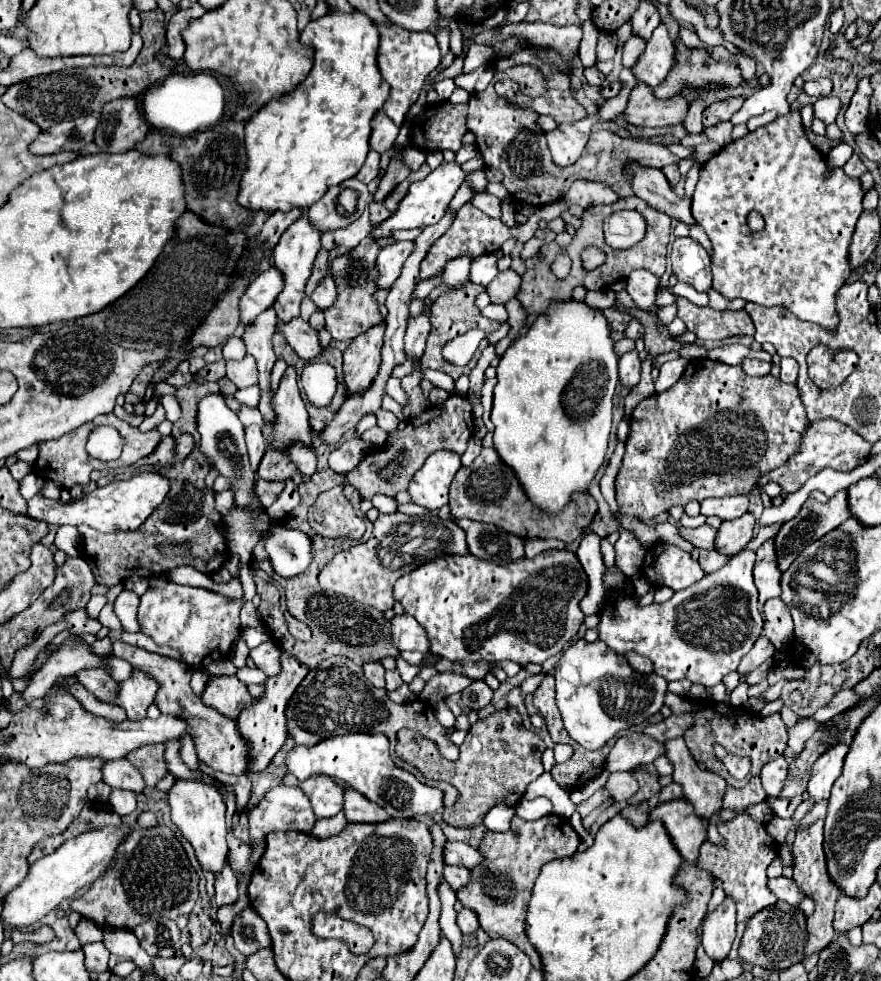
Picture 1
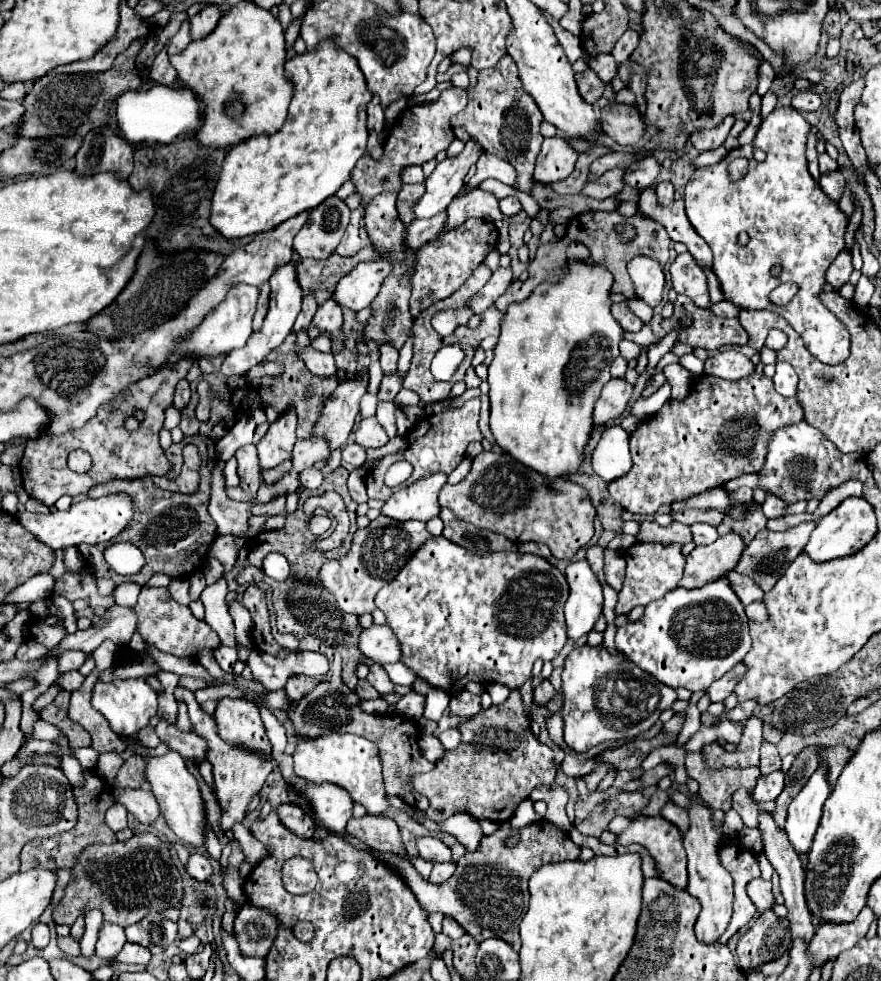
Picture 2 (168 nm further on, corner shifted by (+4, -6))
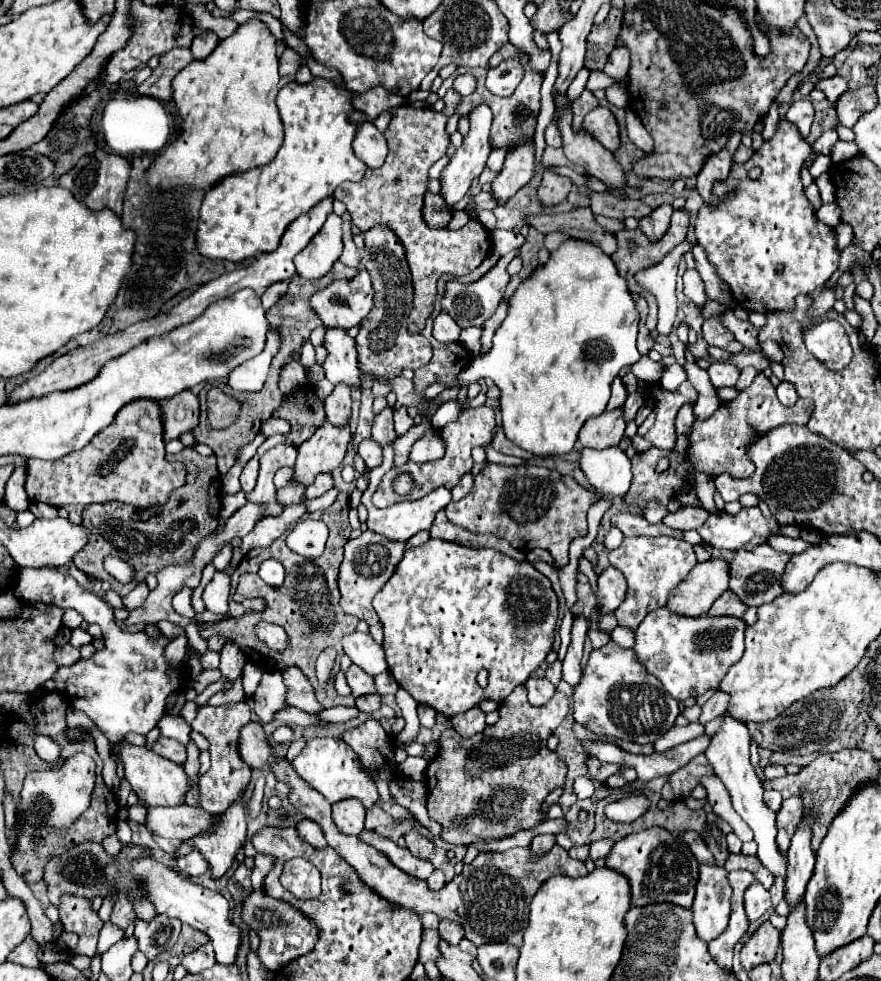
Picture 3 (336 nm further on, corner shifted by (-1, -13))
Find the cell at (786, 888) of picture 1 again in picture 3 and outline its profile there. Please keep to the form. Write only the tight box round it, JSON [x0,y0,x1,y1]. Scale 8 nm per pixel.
[744,883,772,921]

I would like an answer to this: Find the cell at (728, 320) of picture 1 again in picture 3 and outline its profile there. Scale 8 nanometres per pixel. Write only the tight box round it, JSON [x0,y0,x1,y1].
[702,317,744,353]

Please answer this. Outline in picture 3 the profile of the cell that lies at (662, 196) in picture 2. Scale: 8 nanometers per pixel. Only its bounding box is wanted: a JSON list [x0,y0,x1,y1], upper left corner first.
[638,203,674,241]

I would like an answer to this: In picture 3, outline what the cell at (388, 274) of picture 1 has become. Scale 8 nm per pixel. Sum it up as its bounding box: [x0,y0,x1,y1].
[310,269,374,329]

